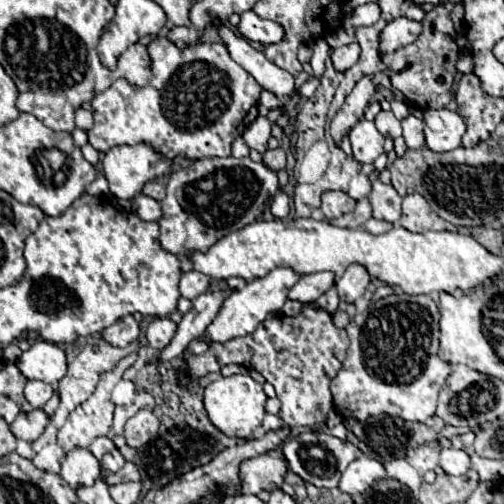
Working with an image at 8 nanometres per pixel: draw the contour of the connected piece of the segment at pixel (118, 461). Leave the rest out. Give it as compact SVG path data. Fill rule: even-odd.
M115 448L111 452L107 452L103 458L101 458L101 468L107 470L107 472L119 472L125 464L125 458L121 456L121 452Z

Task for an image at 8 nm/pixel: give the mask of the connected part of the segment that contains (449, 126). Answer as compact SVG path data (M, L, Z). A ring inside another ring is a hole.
M447 108L425 112L425 142L433 152L447 152L461 146L465 122L457 112Z

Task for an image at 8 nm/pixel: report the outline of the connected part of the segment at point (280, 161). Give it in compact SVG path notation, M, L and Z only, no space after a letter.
M281 146L275 150L267 150L263 154L263 164L271 170L283 170L285 168L285 150Z

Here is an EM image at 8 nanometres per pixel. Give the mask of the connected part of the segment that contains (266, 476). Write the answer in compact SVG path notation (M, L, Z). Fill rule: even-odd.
M271 452L257 458L249 458L239 466L241 478L241 494L259 494L261 490L275 490L283 484L283 476L287 472L285 460Z

